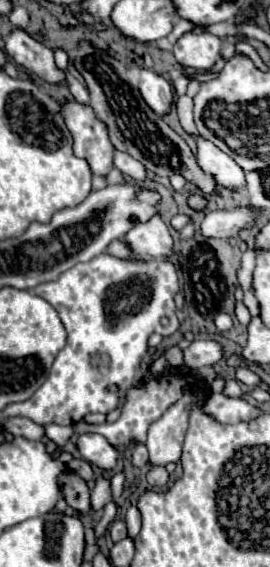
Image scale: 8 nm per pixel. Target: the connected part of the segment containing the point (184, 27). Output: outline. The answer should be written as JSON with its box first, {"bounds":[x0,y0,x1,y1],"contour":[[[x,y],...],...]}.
{"bounds":[168,18,208,44],"contour":[[[178,18],[178,20],[174,20],[174,27],[172,32],[168,35],[168,40],[174,44],[182,34],[190,32],[190,30],[194,30],[194,28],[202,28],[202,30],[206,30],[208,26],[194,26],[192,22],[186,22],[184,18]]]}

